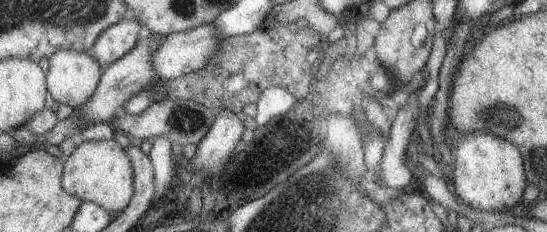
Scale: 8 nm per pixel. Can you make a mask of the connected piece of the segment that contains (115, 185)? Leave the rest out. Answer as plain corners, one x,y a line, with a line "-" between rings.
115,139
78,143
63,162
60,185
65,194
98,204
112,215
129,204
134,193
133,172
125,149

